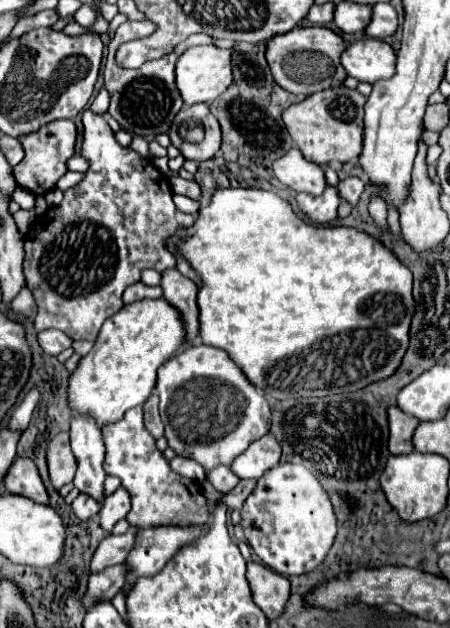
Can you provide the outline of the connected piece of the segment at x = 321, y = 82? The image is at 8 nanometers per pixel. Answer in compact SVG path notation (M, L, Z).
M296 27L296 31L288 31L288 35L276 35L266 45L266 61L270 65L274 81L290 91L312 95L316 91L332 89L344 83L348 73L340 63L340 55L346 49L346 41L328 27Z

